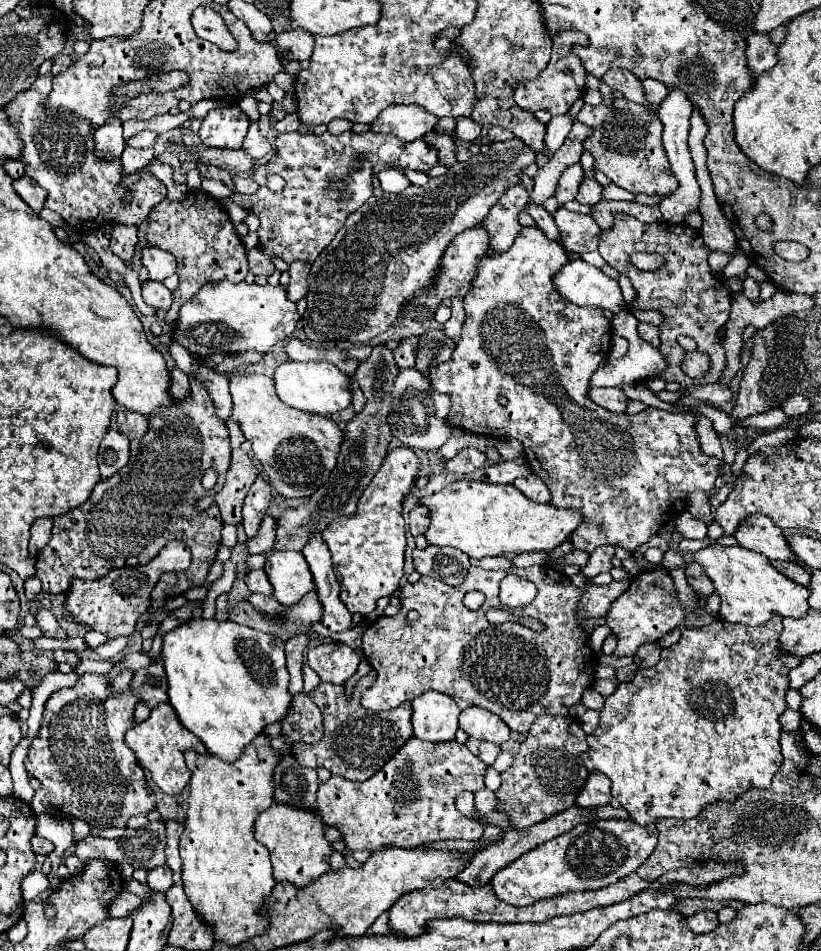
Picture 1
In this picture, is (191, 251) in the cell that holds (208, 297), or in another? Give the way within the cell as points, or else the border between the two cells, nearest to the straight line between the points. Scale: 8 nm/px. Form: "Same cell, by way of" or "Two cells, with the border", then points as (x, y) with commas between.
Two cells, with the border (183, 307), (188, 299), (195, 297), (195, 294), (198, 294), (200, 289), (208, 283), (221, 280), (228, 280), (232, 283)

